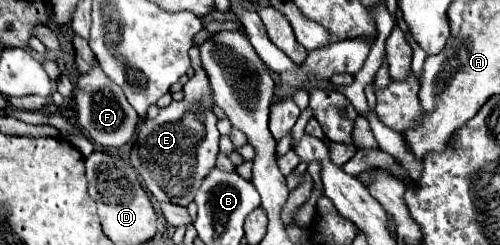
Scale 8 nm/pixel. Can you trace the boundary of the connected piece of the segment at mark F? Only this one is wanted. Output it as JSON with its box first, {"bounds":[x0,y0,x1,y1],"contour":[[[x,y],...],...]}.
{"bounds":[73,62,139,148],"contour":[[[97,62],[87,74],[79,74],[79,78],[75,80],[73,100],[77,110],[77,122],[95,144],[103,148],[121,148],[133,138],[139,126],[139,116],[129,106],[123,90],[119,90],[119,86],[107,78],[107,74],[99,68]]]}

